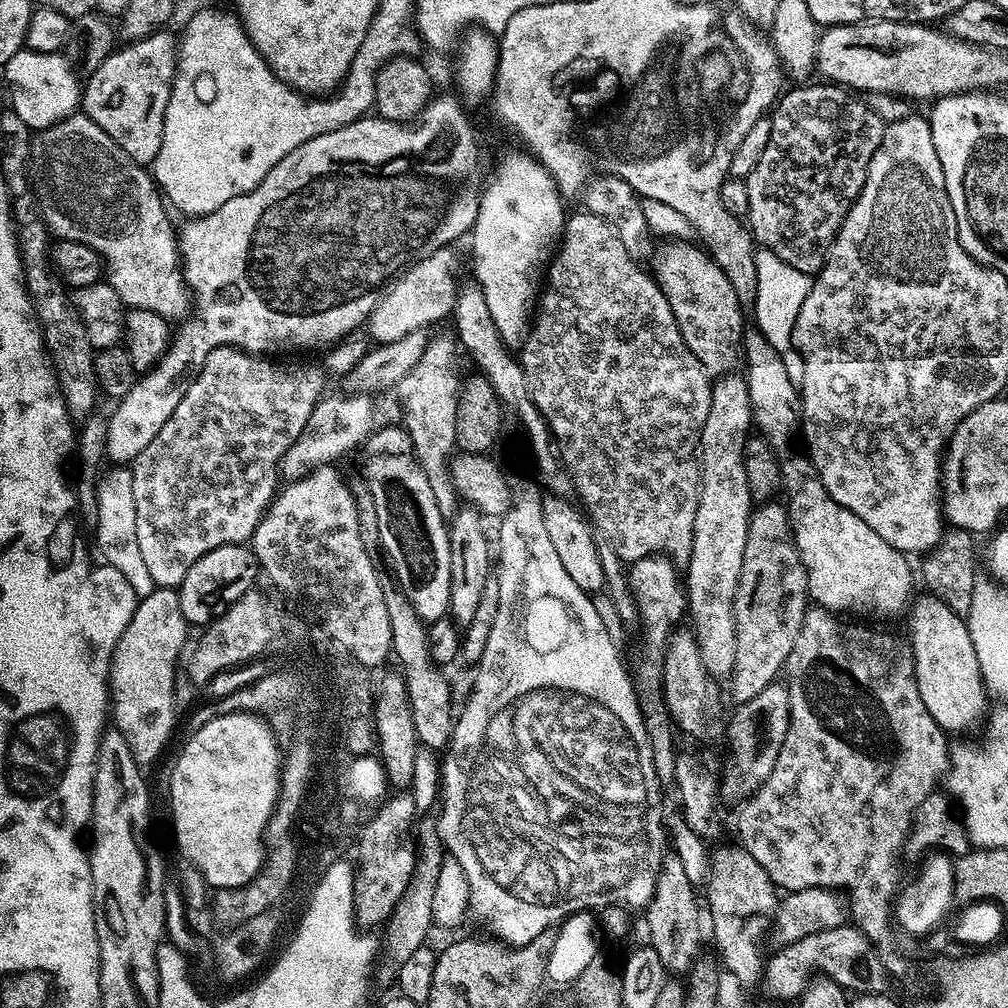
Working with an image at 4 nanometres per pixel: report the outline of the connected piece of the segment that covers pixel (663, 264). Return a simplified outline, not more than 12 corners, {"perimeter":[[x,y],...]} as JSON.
{"perimeter":[[672,238],[650,275],[713,377],[742,360],[734,286],[703,247]]}

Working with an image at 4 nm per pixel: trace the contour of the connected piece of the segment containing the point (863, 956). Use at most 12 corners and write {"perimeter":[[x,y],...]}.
{"perimeter":[[855,926],[776,948],[772,1000],[799,1001],[815,972],[852,994],[885,991],[880,955]]}

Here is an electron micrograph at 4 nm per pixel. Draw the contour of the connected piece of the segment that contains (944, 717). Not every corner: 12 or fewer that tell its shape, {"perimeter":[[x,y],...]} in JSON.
{"perimeter":[[937,596],[907,613],[918,694],[945,733],[985,715],[965,617]]}

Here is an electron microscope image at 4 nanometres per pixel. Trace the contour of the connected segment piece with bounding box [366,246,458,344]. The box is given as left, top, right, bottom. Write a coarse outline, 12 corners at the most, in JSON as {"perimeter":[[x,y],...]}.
{"perimeter":[[451,247],[415,261],[366,321],[376,344],[447,321]]}

